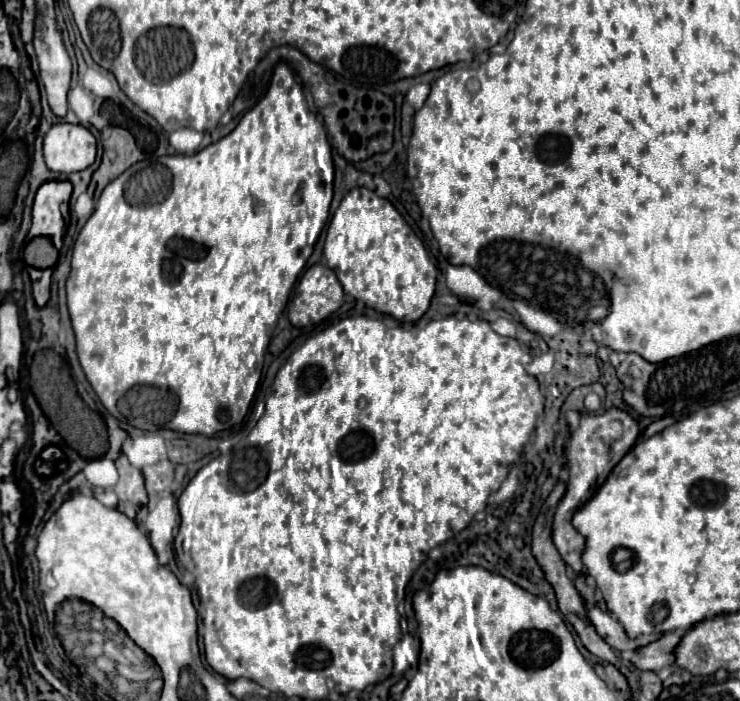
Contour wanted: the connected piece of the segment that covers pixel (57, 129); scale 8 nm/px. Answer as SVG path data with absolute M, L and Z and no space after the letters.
M59 122L45 136L45 162L51 170L71 174L85 170L95 162L97 140L81 124Z

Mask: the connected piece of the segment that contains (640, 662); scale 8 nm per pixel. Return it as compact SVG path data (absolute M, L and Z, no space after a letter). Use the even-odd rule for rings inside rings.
M677 632L663 634L659 640L653 640L651 644L635 650L635 656L631 658L631 664L637 670L661 670L665 666L673 666L673 648L679 642Z

